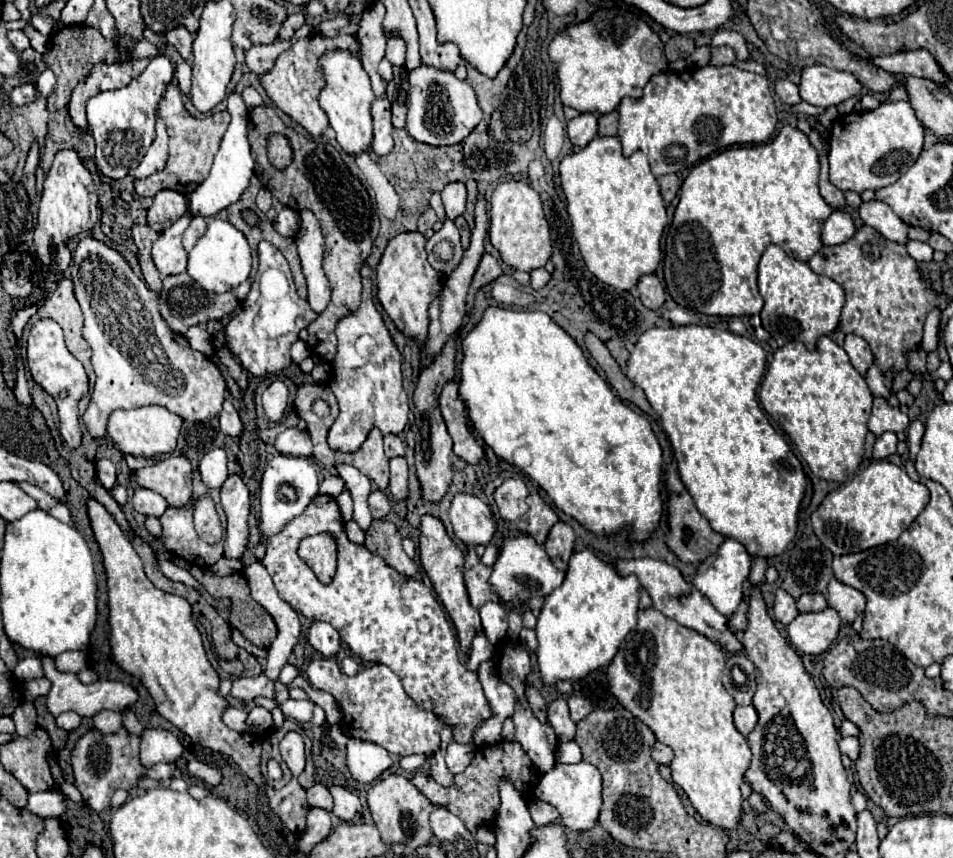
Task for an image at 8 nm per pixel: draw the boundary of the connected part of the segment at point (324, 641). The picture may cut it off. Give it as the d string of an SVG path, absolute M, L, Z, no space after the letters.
M319 620L311 622L307 640L309 640L309 644L311 644L317 652L321 652L325 658L335 656L337 650L339 650L339 644L341 644L337 630L335 630L331 624L319 622Z

